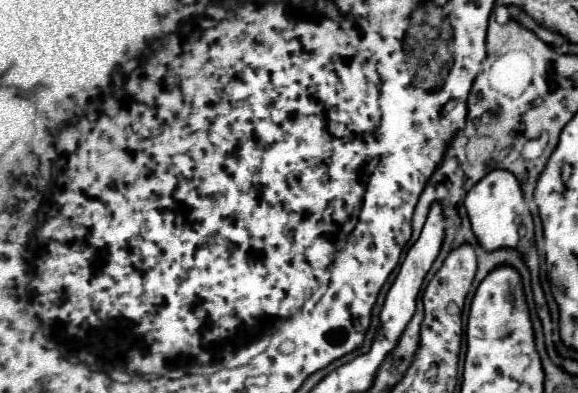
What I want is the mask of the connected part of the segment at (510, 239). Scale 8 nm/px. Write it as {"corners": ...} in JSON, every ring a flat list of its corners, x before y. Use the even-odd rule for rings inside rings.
{"corners":[[493,170,483,180,479,180,465,198,467,216,471,220,473,232,479,244,493,252,499,248,521,248,521,240,533,242,533,222,529,208,523,200,523,192,519,188,517,178,507,170],[525,230,525,234,521,234]]}

